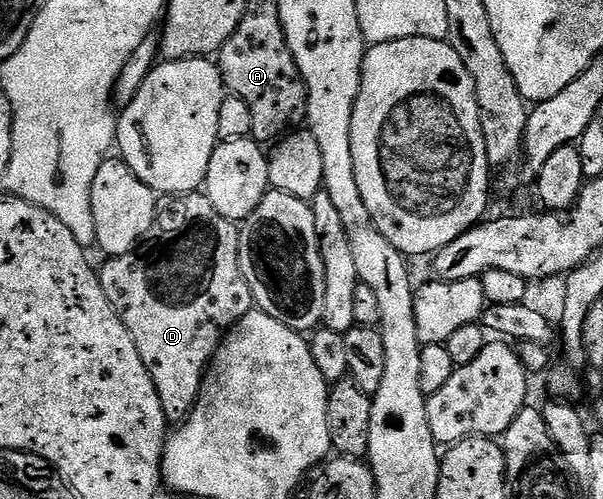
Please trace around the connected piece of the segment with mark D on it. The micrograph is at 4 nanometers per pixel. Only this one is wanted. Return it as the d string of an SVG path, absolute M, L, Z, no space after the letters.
M201 191L170 194L159 203L146 239L128 254L109 257L106 265L97 271L100 286L104 286L108 302L112 302L112 310L124 322L124 330L132 334L132 342L136 342L140 362L144 362L144 370L148 370L160 394L171 425L181 424L186 413L193 410L206 369L226 333L255 307L254 295L238 261L238 229L239 225L219 214Z

